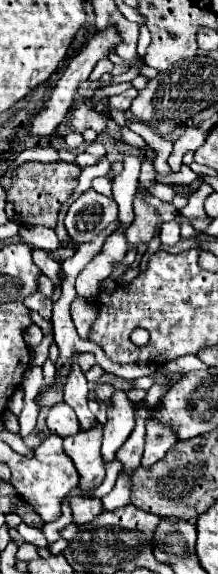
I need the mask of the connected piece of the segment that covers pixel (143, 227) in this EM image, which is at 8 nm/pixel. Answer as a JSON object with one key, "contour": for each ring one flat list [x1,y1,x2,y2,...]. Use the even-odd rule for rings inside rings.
{"contour":[[138,185,138,193,134,195,134,221,128,225,128,229,124,229,124,235,128,239,130,245,142,245,148,243,154,237,154,229,162,223,166,223,166,207,168,207,168,219,170,221,178,221,182,227,182,237,190,239,196,237,194,229,190,227,190,223,184,217,174,217,176,209,172,207,172,203,164,203,160,199,154,199,152,195,144,193,144,187]]}

